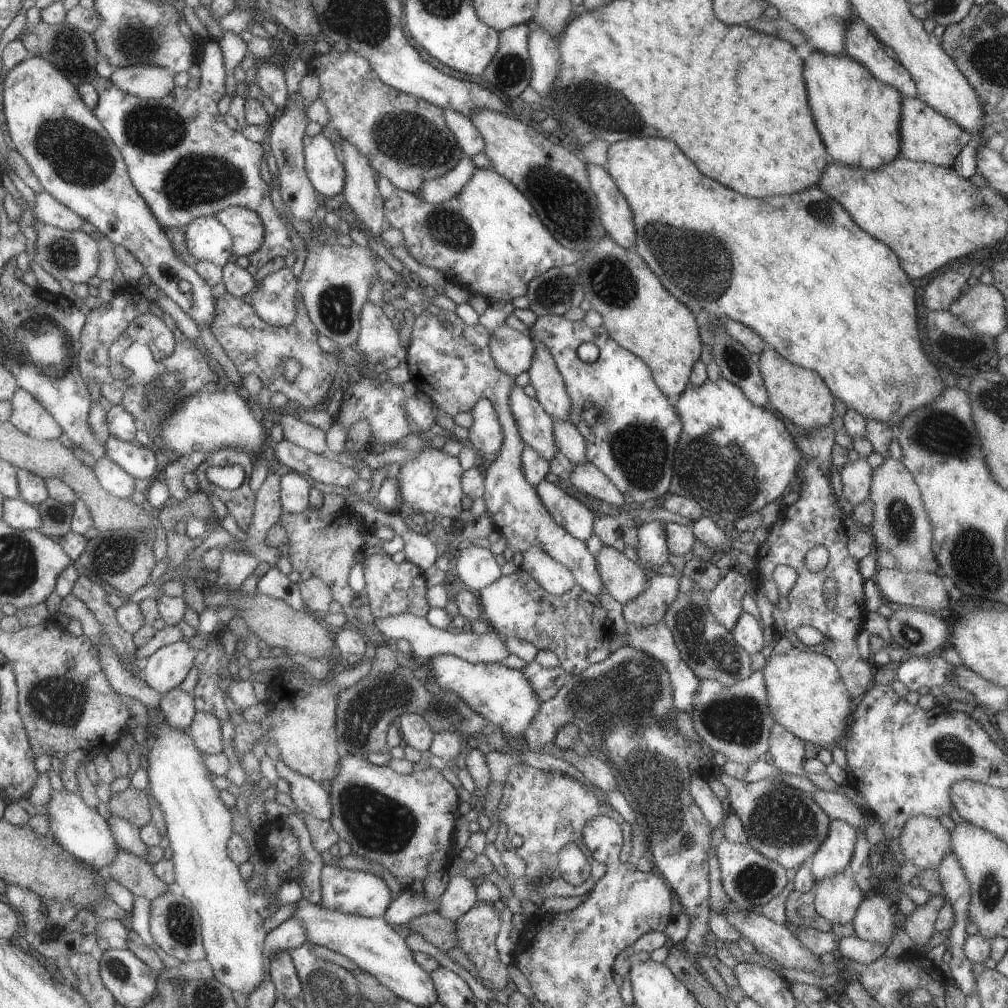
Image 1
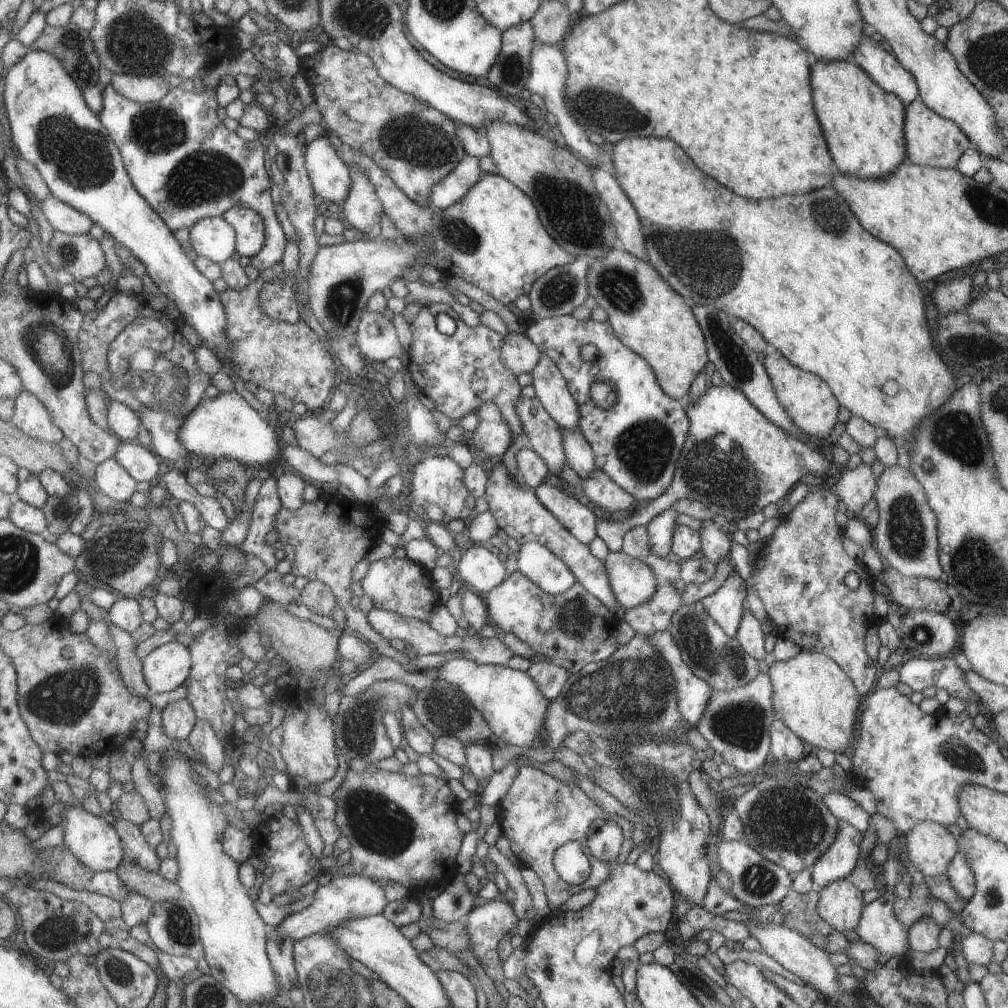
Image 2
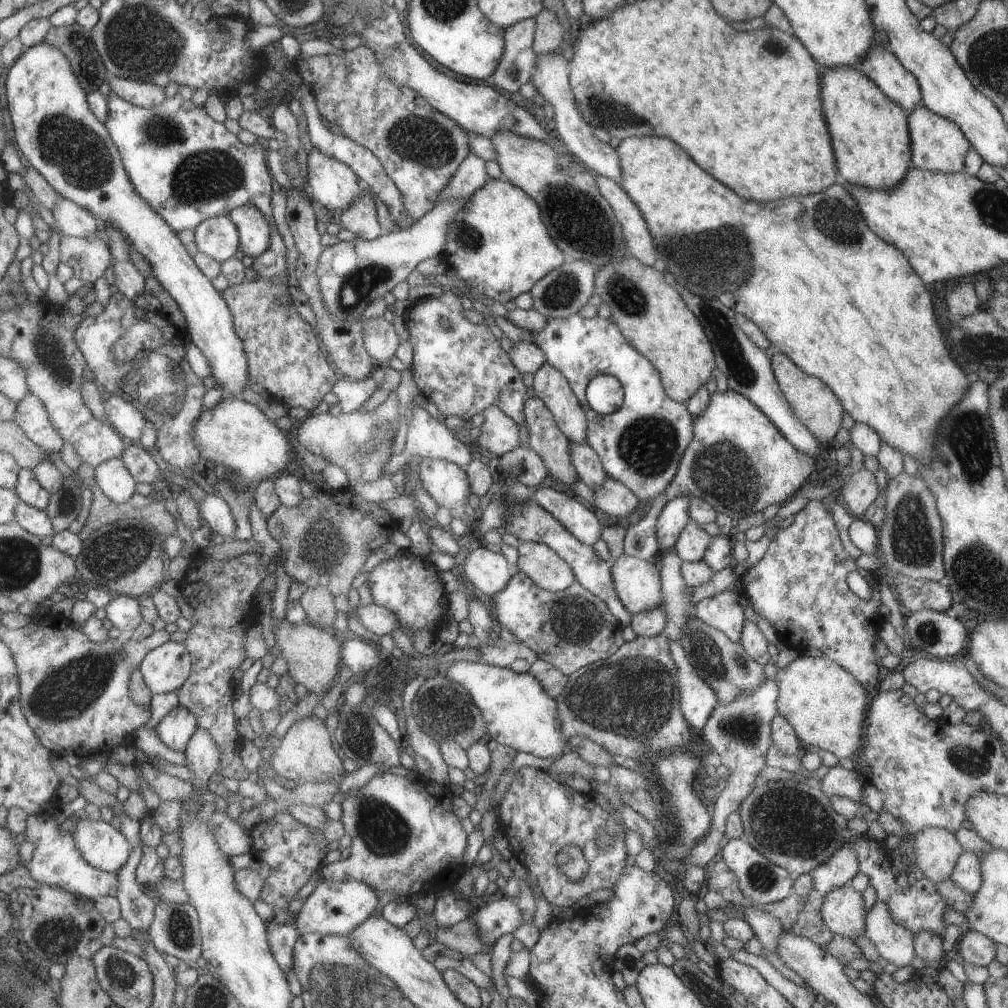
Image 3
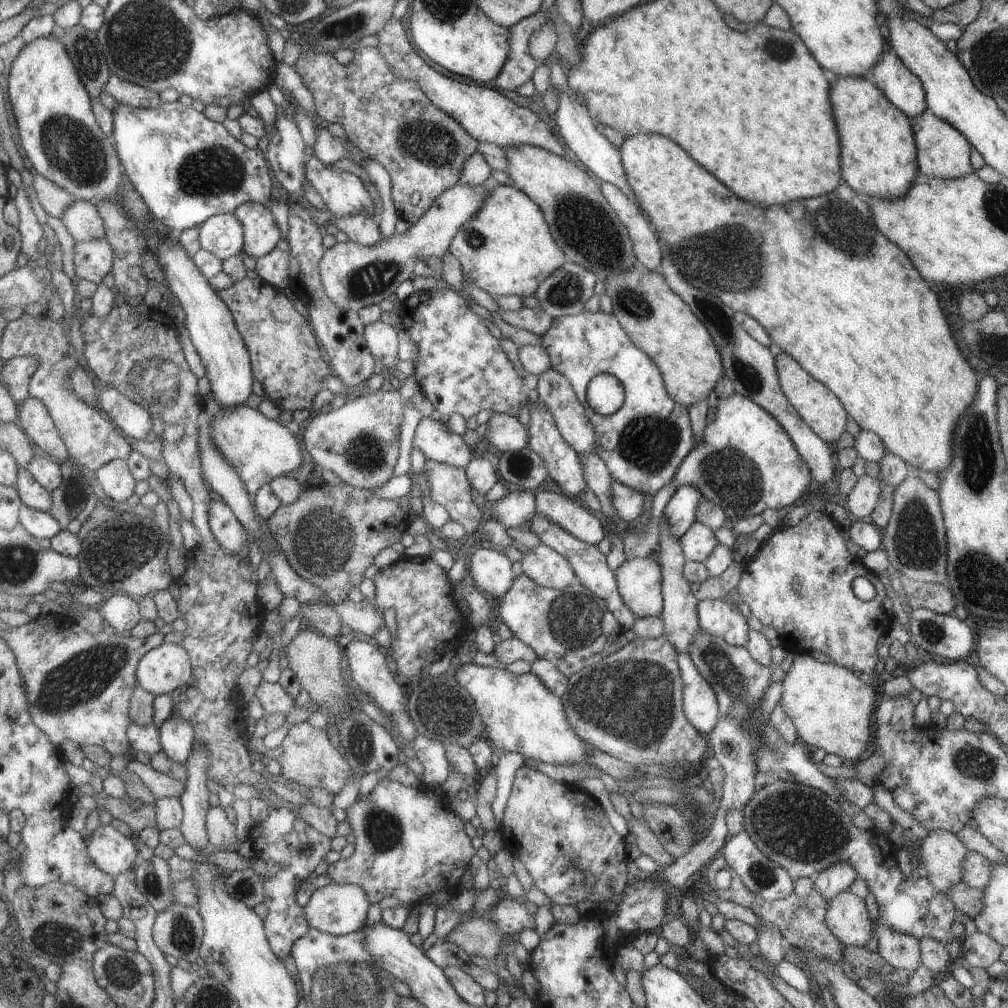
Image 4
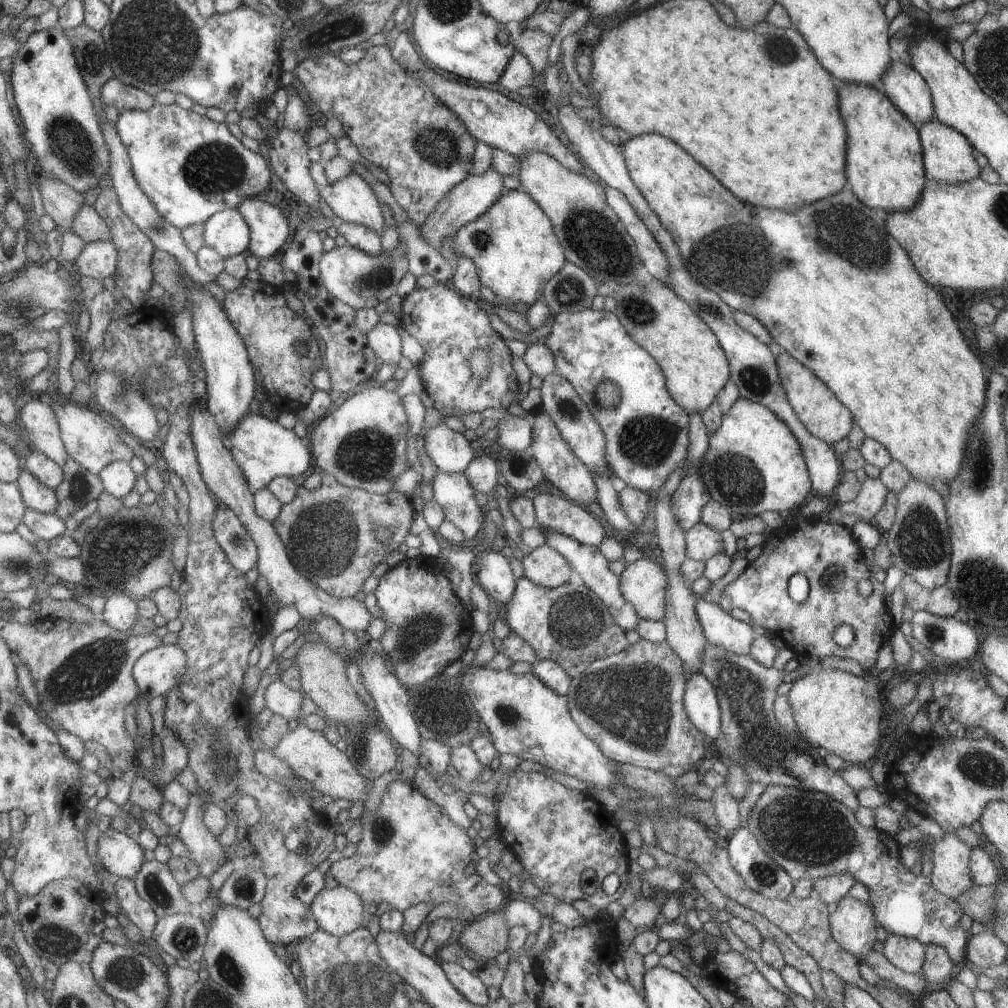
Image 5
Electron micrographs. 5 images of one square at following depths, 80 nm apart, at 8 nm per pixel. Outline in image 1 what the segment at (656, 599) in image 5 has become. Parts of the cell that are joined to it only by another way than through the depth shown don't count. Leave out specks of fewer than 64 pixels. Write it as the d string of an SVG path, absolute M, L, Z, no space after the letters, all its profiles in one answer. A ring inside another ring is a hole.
M602 545L594 557L604 592L624 605L647 588L647 578L641 567L616 548Z

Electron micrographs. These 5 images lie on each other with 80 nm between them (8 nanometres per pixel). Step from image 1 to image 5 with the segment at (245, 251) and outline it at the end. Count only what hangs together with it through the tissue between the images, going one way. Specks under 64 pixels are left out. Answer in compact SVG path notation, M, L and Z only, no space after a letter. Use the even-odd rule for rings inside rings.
M257 197L243 199L236 209L249 227L246 250L257 258L269 258L277 253L289 236L289 224L281 216L282 209L260 201Z

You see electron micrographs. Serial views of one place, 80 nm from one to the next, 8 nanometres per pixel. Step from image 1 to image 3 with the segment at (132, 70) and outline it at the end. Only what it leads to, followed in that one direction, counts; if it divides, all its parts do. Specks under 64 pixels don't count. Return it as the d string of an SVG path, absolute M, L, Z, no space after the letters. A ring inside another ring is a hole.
M108 76L111 93L138 107L151 108L165 100L164 88L152 82Z

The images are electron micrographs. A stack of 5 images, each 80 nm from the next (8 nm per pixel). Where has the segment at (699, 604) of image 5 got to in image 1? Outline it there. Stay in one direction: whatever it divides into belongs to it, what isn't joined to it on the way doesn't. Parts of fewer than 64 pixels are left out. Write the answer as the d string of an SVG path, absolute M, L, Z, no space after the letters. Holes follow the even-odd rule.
M733 566L723 578L720 578L717 586L705 594L709 612L729 632L743 612L741 610L741 598L743 598L747 586L746 578L739 574L736 566Z

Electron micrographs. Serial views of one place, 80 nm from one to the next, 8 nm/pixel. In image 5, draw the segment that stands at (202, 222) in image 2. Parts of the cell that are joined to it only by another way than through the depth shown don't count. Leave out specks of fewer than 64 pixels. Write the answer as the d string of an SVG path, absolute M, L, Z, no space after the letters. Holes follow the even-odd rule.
M236 208L212 214L203 226L203 244L212 248L222 258L245 252L249 227Z

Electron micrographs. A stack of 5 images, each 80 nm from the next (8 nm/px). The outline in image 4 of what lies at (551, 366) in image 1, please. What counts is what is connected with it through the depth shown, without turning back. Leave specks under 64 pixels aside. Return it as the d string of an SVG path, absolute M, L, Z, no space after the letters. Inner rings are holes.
M548 369L537 376L535 390L539 394L538 400L551 414L557 431L561 434L561 439L565 440L565 443L569 444L569 447L572 447L577 455L590 451L594 452L596 449L596 437L592 425L587 416L585 416L585 408L582 408L582 405L576 400L567 378L555 370Z

